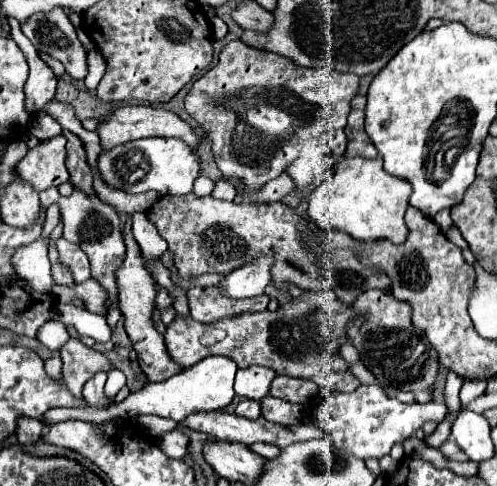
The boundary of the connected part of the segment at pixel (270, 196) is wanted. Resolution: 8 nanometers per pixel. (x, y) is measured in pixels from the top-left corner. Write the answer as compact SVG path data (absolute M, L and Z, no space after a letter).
M282 173L280 177L276 177L274 181L270 181L262 187L262 191L258 193L258 201L266 201L266 203L282 201L282 197L286 197L290 193L290 189L294 187L292 183L294 183L292 177L288 173Z

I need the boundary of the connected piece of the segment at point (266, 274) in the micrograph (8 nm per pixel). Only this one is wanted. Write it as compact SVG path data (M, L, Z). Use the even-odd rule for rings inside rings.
M258 255L254 261L226 275L226 279L220 283L220 289L224 291L224 295L230 295L234 299L262 295L264 287L270 283L272 263L272 255Z

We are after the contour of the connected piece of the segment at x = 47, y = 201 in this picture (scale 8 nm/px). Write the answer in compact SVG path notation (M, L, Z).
M56 187L42 191L40 203L44 209L48 209L52 203L60 205L60 215L62 215L62 223L64 223L64 237L68 241L76 241L80 245L80 249L88 255L90 265L92 265L92 277L110 293L108 299L112 303L116 303L118 287L116 287L116 273L114 271L120 267L120 263L124 259L124 251L126 251L124 239L122 239L122 221L120 221L116 207L102 201L96 193L86 195L80 189L74 189L74 193L68 197L62 197Z

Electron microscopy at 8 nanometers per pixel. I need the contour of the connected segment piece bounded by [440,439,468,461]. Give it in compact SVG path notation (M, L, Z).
M454 439L446 441L446 443L440 447L440 451L442 451L448 459L452 459L452 461L466 461L466 459L468 459L466 453L460 451L460 447L458 447L458 443L456 443Z

